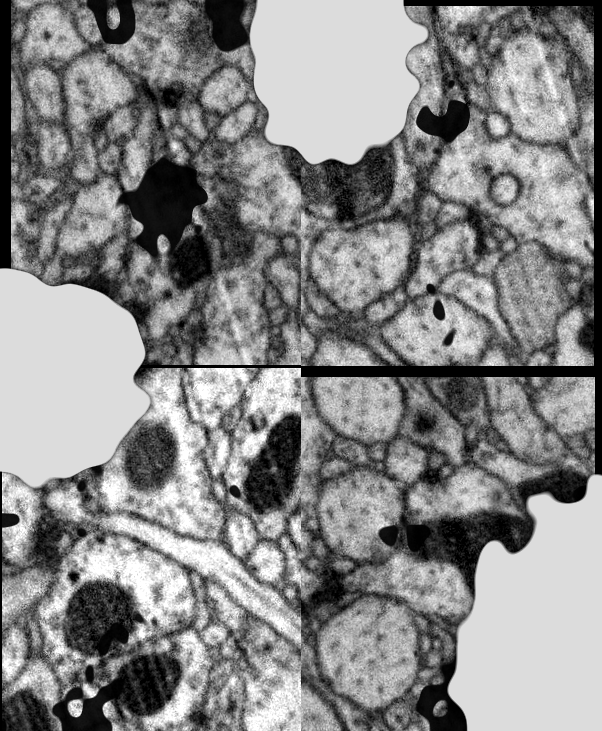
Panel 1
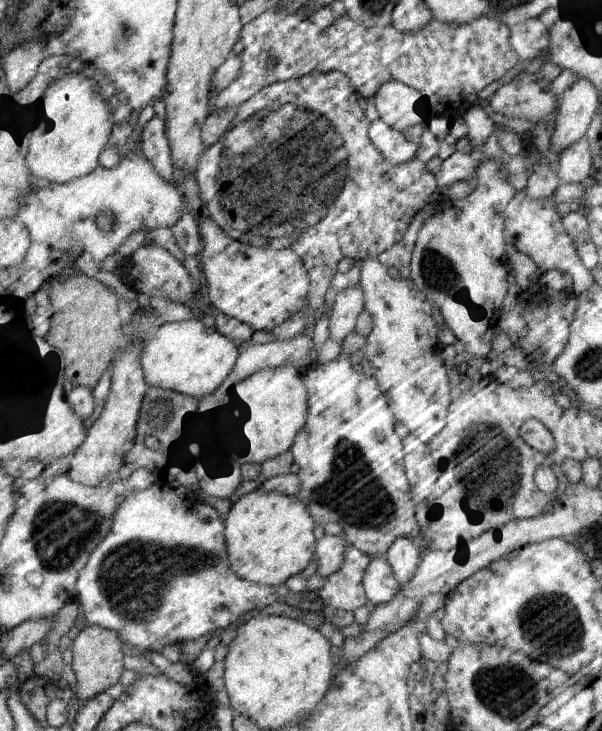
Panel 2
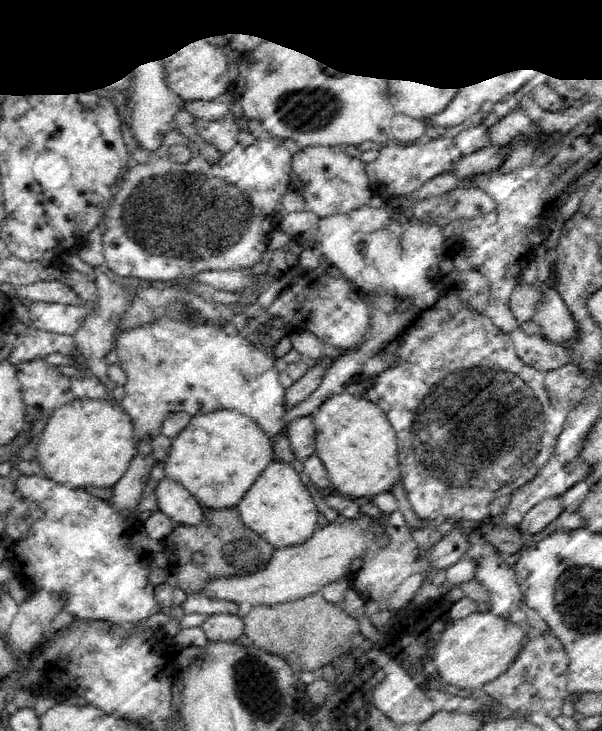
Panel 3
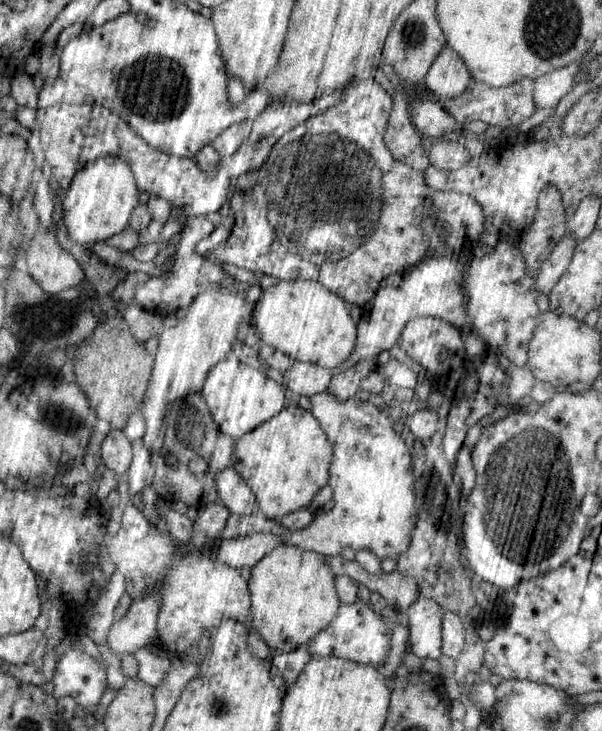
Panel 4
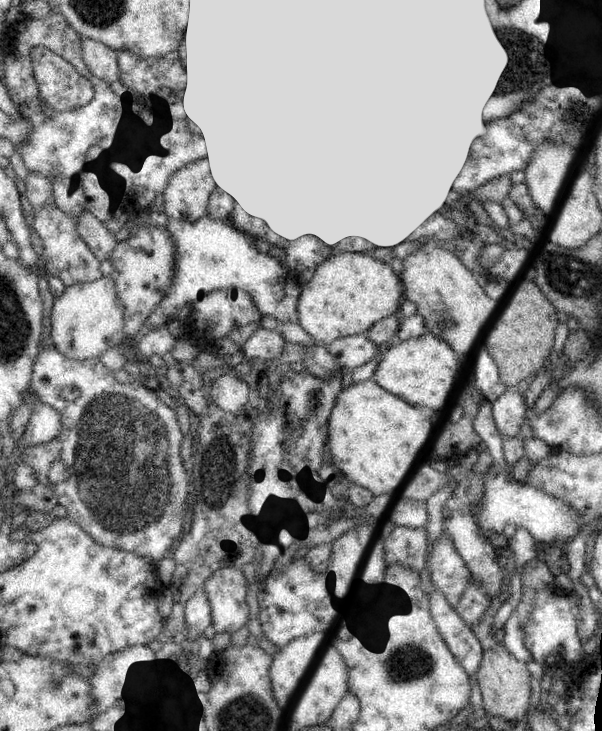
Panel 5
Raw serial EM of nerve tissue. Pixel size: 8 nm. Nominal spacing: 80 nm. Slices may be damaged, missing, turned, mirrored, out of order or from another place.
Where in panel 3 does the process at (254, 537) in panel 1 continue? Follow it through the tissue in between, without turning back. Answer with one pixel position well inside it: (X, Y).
(56, 291)

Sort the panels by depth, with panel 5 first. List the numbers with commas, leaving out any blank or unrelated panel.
5, 4, 3, 2, 1

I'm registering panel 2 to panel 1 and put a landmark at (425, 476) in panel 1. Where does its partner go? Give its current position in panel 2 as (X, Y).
(204, 496)

